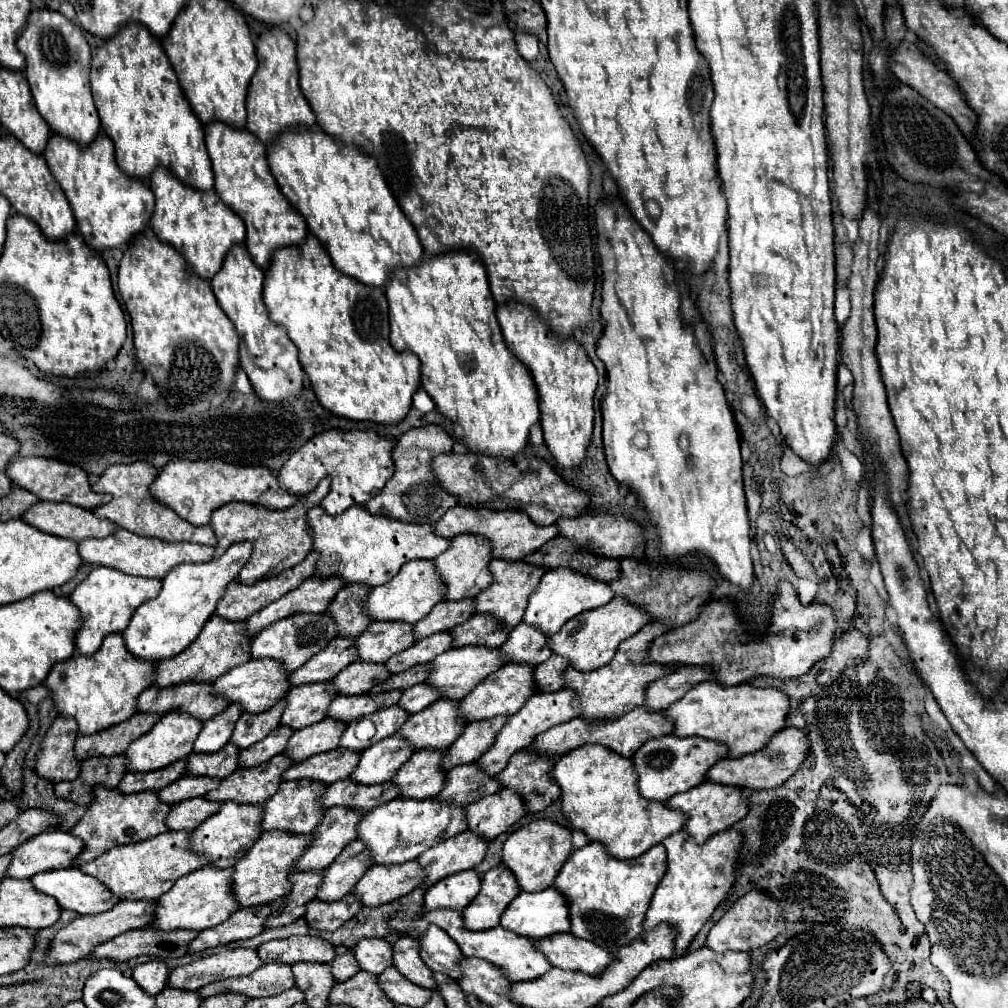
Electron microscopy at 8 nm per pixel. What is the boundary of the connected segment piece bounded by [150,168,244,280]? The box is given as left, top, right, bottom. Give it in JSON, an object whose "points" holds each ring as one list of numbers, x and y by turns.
{"points":[[166,168,154,170,150,176,150,188,156,196,152,230,162,242,174,246,200,278,210,280,220,270,230,246,244,242,244,222,224,206,214,190,194,190,182,184,172,172,166,172]]}

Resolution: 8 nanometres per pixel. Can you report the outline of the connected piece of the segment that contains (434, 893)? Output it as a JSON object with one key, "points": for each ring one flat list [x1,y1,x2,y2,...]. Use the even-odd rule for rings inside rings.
{"points":[[474,870,458,872,450,878,438,880,432,888,428,888,424,896,424,908,426,910,438,910,438,908,452,908,452,910,464,910,480,892,480,878]]}

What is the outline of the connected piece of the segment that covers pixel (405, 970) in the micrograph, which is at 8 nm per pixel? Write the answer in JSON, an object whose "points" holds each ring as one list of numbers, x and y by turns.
{"points":[[404,936,394,942,394,968,398,968,410,982,434,990,434,972,418,958,418,938]]}

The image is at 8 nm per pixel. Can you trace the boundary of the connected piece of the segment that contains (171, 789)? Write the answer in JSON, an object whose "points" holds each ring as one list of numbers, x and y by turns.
{"points":[[180,778,176,782,172,782,170,786,162,788,158,792,160,800,166,804,178,804,196,796,206,796,210,790,214,790,214,786,218,786,220,780,216,778]]}

